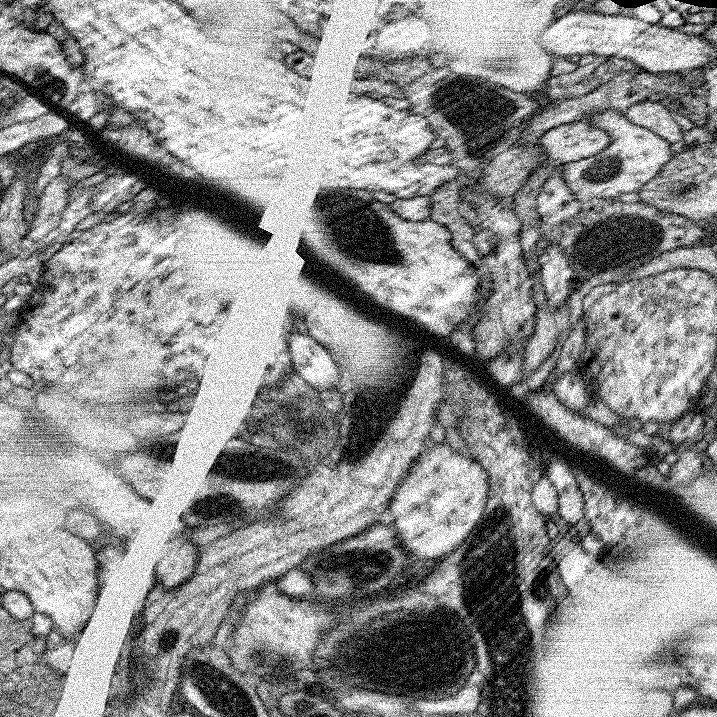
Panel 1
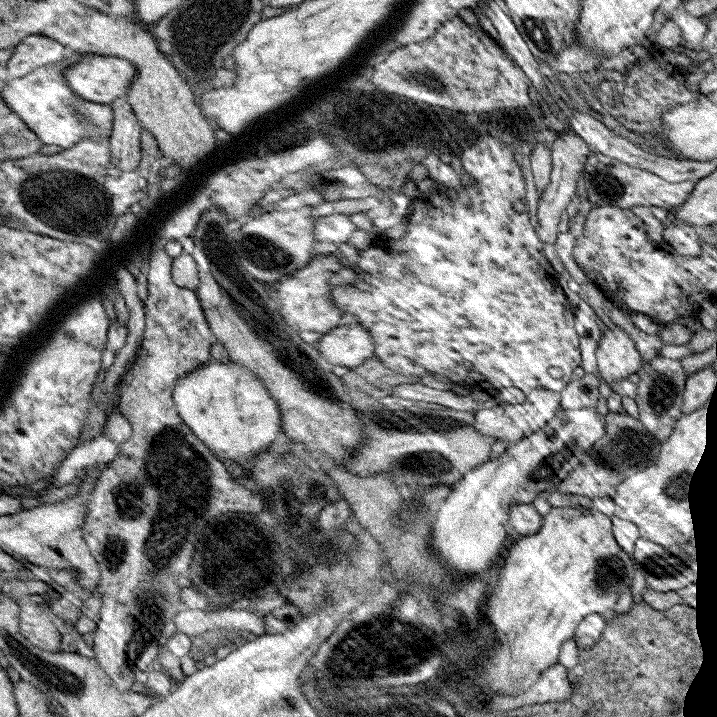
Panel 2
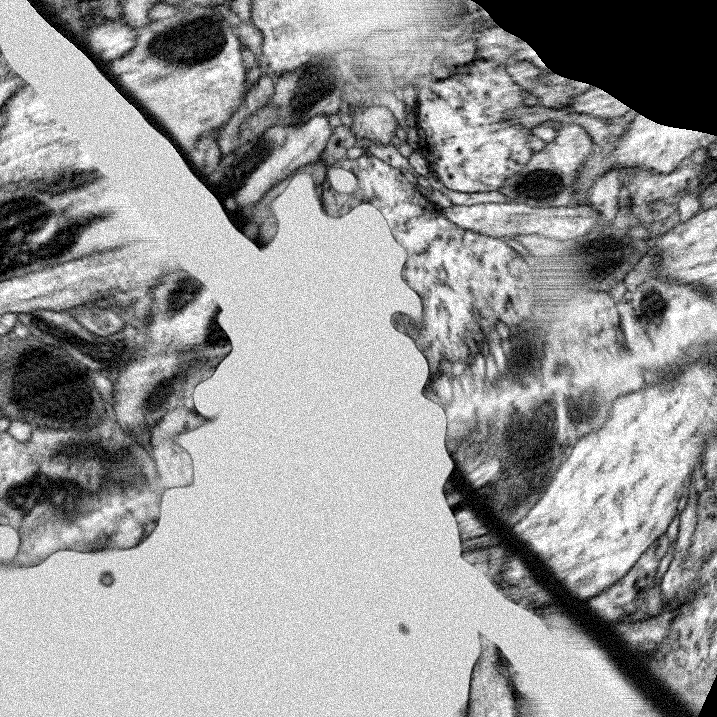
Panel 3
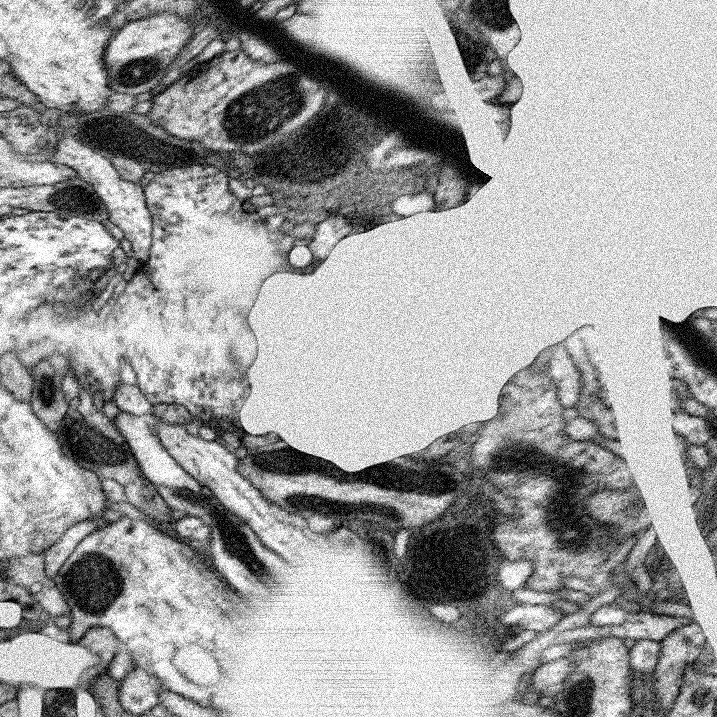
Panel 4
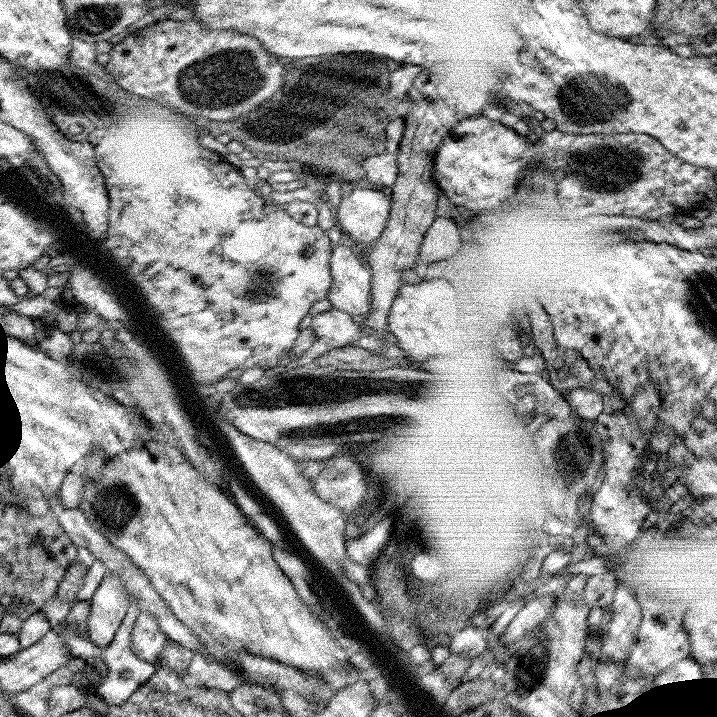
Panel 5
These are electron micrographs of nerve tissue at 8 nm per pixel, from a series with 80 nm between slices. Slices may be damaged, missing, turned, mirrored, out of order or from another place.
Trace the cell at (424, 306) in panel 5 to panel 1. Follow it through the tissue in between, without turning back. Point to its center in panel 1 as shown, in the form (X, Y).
(447, 497)

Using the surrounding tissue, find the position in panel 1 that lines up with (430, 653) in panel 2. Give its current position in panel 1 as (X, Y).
(185, 678)

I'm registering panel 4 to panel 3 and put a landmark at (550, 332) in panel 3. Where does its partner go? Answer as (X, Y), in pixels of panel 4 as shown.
(210, 147)

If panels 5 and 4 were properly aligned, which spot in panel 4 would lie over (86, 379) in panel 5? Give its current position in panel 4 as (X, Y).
(77, 457)

